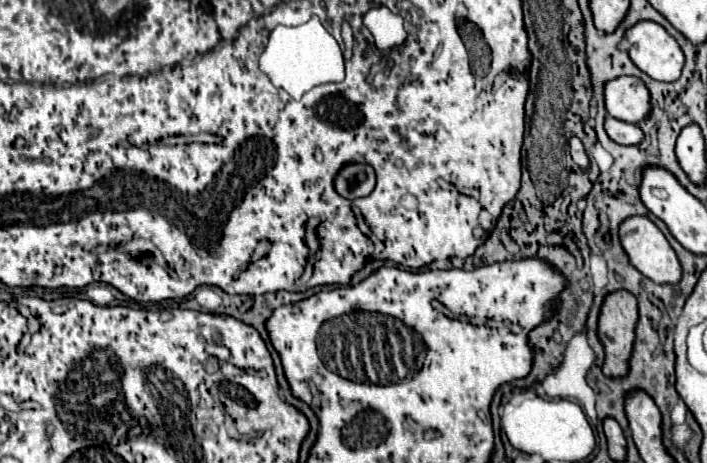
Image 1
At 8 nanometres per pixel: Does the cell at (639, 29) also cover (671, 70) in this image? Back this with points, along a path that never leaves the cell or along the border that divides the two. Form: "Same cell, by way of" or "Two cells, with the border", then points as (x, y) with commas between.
Same cell, by way of (657, 53)

